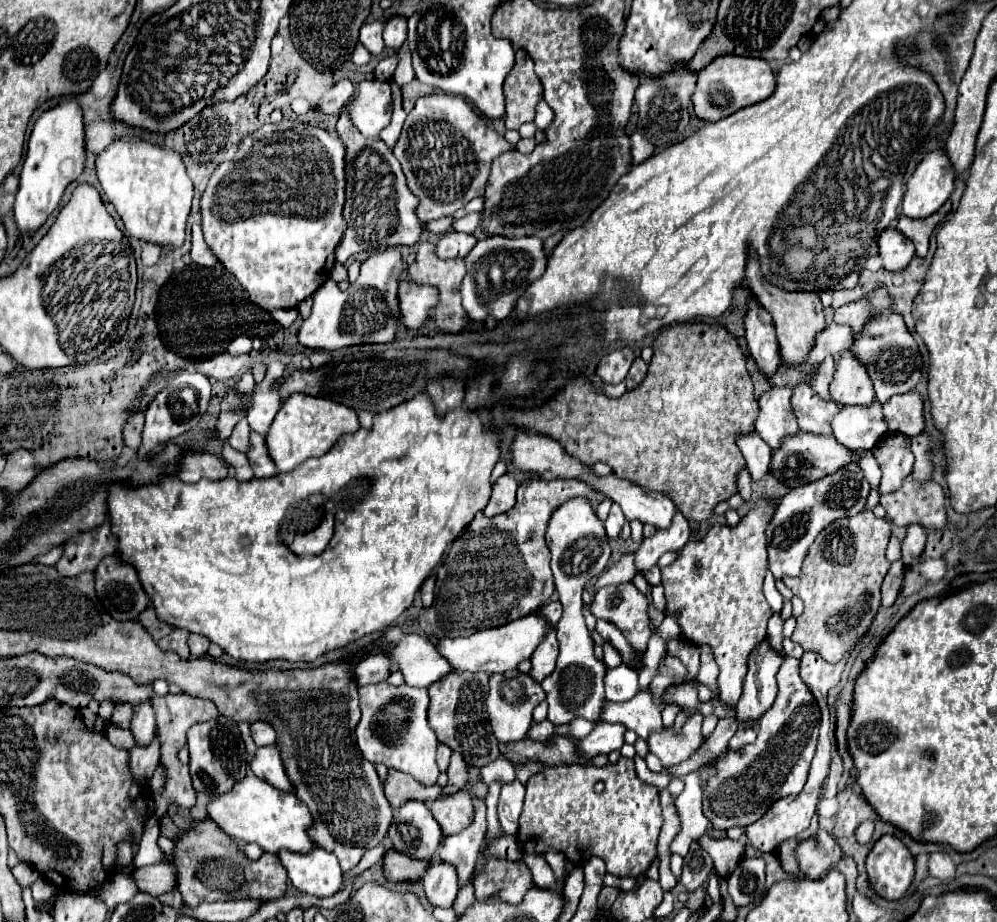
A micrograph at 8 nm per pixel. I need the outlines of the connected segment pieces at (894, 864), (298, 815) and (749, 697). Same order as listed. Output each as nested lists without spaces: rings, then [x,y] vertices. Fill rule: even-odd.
[[[880,836],[866,856],[868,882],[886,900],[900,900],[914,878],[914,856],[894,836]]]
[[[248,772],[240,784],[234,784],[232,790],[224,792],[224,796],[214,796],[206,810],[208,818],[212,818],[228,836],[246,844],[254,842],[264,852],[278,854],[280,850],[290,850],[306,854],[314,846],[306,832],[312,824],[312,814],[302,800],[296,800],[294,792],[280,792],[278,788],[272,788],[272,784],[256,778],[252,772]]]
[[[760,642],[748,658],[748,674],[744,678],[744,692],[736,706],[736,720],[756,722],[772,704],[778,692],[776,672],[782,666],[782,656],[772,652],[766,642]]]

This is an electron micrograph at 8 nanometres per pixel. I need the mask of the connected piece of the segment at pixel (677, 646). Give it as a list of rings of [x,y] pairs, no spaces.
[[[676,636],[676,638],[670,638],[670,640],[666,642],[666,652],[672,652],[672,656],[680,658],[680,660],[688,666],[688,676],[682,683],[682,685],[686,685],[686,682],[692,680],[694,674],[698,672],[698,660],[700,660],[698,648],[692,646],[692,644],[684,644],[682,638]]]

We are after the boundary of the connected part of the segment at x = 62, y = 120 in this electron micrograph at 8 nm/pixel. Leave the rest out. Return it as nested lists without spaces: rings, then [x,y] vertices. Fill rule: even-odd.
[[[64,98],[60,104],[40,114],[28,140],[28,154],[22,164],[20,188],[14,204],[16,224],[22,232],[34,232],[46,222],[46,218],[56,210],[66,186],[84,170],[84,162],[82,110],[74,98]]]

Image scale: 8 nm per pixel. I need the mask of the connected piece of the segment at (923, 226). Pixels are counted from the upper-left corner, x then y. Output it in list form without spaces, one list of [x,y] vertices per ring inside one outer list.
[[[948,200],[938,212],[934,212],[934,214],[928,216],[928,218],[912,220],[912,218],[900,216],[900,218],[898,218],[898,224],[896,224],[896,230],[900,230],[910,242],[914,242],[918,256],[926,256],[926,252],[928,252],[928,242],[930,242],[930,234],[934,232],[934,228],[938,226],[938,222],[950,212],[950,208],[952,208],[952,204],[950,204],[950,200]]]

